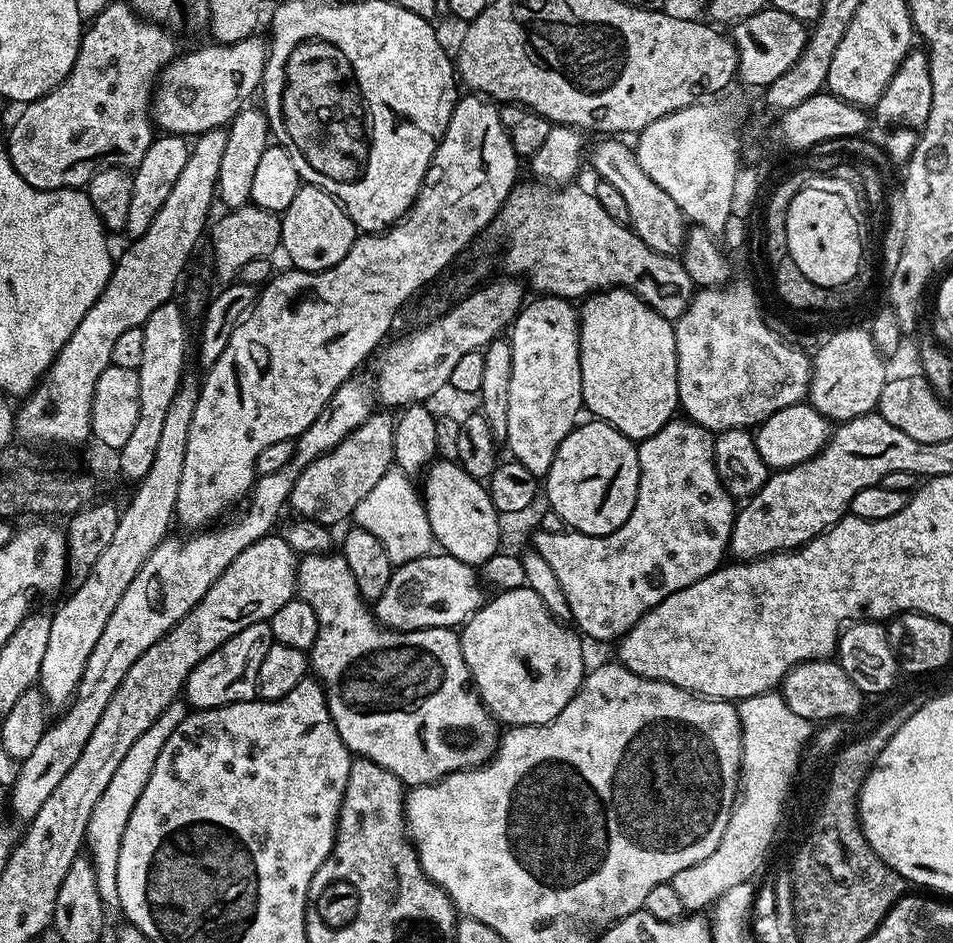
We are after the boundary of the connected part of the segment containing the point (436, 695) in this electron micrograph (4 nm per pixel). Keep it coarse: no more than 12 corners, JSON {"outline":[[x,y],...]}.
{"outline":[[305,555],[310,668],[349,753],[408,786],[502,739],[451,628],[376,621]]}

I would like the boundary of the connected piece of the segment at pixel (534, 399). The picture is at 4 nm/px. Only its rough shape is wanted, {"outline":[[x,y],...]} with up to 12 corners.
{"outline":[[537,295],[510,325],[506,445],[537,478],[581,419],[580,317]]}

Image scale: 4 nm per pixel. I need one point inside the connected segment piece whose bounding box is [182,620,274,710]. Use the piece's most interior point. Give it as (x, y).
(229, 675)

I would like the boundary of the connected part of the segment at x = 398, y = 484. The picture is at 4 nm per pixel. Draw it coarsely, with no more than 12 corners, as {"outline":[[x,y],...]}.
{"outline":[[382,474],[351,519],[370,530],[393,566],[433,551],[413,477]]}

